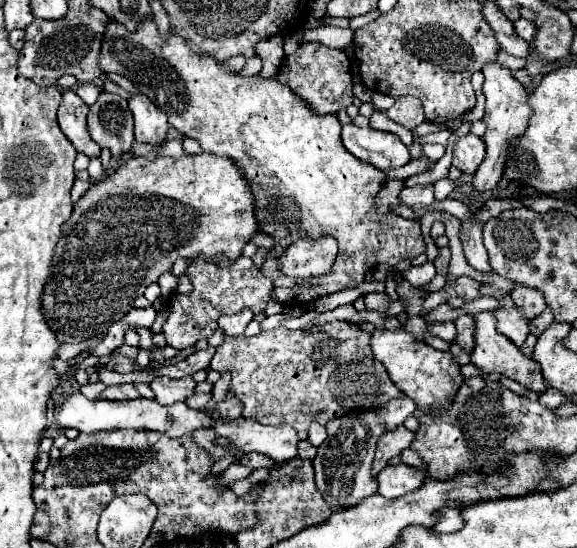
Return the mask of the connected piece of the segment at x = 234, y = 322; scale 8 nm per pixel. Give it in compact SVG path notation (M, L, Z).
M244 308L244 310L240 310L238 314L232 314L232 316L220 316L218 326L224 330L226 336L236 336L236 334L242 334L246 330L246 326L252 318L254 318L252 310Z

